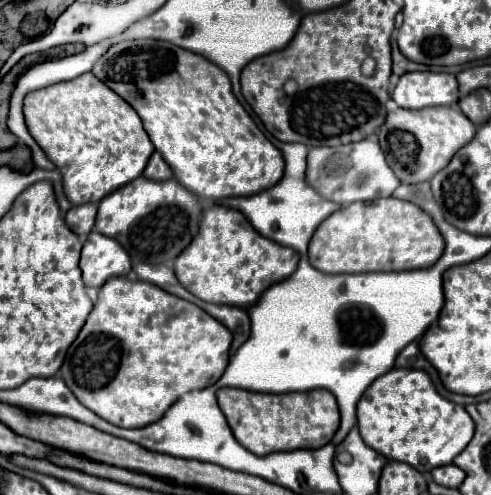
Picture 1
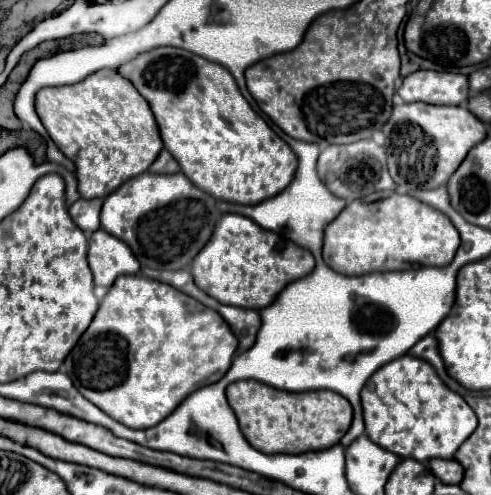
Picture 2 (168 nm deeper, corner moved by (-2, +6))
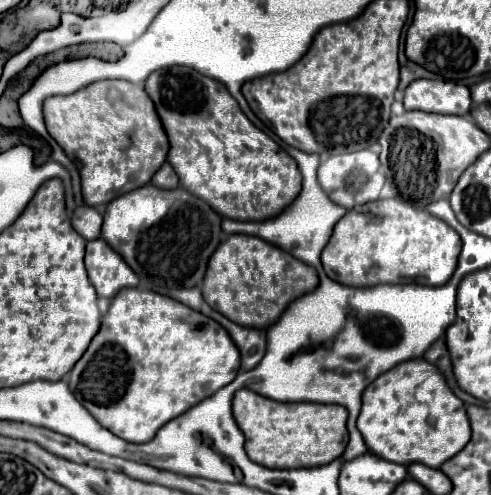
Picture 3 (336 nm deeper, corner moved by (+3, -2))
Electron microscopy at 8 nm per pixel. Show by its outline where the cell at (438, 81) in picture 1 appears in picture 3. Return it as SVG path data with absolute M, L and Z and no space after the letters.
M414 80L404 90L404 108L464 116L470 112L470 96L464 84L452 80Z

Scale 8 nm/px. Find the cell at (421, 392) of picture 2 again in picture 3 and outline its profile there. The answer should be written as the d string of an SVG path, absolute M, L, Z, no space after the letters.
M422 358L406 360L380 374L362 394L358 430L372 454L408 466L414 462L440 468L470 442L464 402L452 394L444 376Z

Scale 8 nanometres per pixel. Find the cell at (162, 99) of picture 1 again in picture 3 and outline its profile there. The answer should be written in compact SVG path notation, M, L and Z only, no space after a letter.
M172 66L152 72L144 82L144 90L154 102L160 122L166 130L170 142L168 162L176 170L180 186L208 202L220 216L234 220L266 220L278 216L296 200L302 190L302 174L296 160L284 150L278 152L278 144L244 116L222 82L202 76L186 66Z

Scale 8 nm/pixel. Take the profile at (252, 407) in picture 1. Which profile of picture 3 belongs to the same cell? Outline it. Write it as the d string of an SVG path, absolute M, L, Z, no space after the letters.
M242 388L232 398L232 412L238 428L246 436L246 452L250 460L268 468L324 466L340 458L348 442L348 410L338 404L274 402Z

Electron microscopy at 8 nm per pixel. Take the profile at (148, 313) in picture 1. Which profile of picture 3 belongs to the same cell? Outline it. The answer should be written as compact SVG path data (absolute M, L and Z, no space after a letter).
M120 290L102 316L98 334L70 370L70 392L112 434L128 442L148 442L172 418L230 384L240 368L240 354L228 332L212 318L152 290Z

